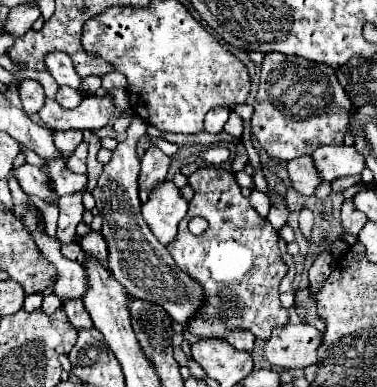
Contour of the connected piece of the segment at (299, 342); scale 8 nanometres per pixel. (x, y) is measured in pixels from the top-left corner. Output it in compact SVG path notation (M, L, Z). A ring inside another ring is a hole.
M287 323L275 329L271 339L263 347L263 357L285 369L305 369L317 361L317 347L323 337L307 323Z

